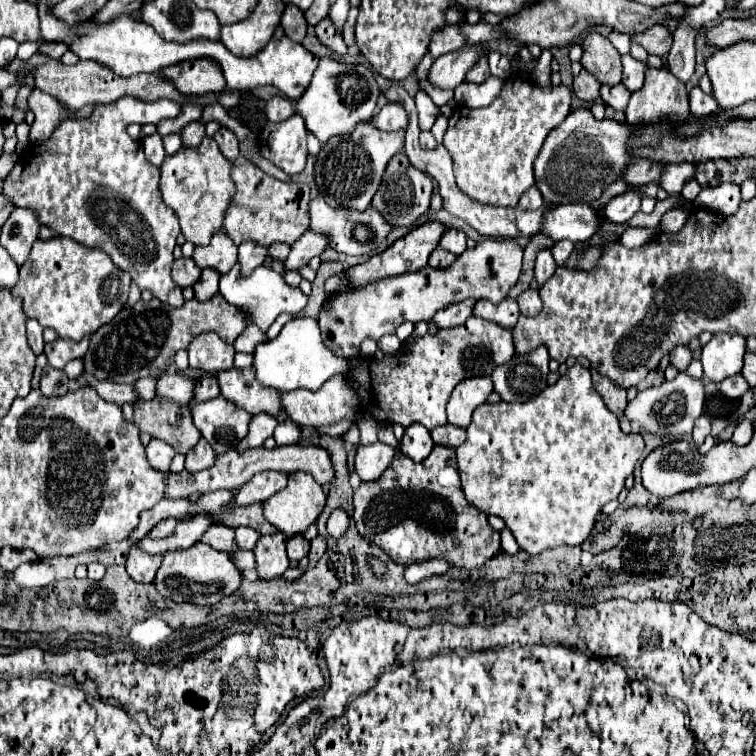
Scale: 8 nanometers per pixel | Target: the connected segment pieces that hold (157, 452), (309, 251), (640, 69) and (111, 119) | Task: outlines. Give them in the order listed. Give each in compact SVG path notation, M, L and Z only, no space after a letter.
M151 438L151 442L147 444L147 456L149 456L149 462L153 462L153 468L169 474L169 464L175 456L175 450L169 448L167 442L159 438Z
M307 230L293 246L291 246L291 254L285 260L287 270L297 270L301 266L305 266L313 256L321 254L325 248L329 248L329 238L325 234Z
M629 54L623 56L623 84L627 86L629 92L635 92L637 88L641 88L643 78L645 78L645 64L641 64L639 60L633 60Z
M123 96L111 104L101 104L93 110L91 118L63 120L55 128L51 138L35 146L35 154L23 154L25 160L19 160L9 176L3 180L3 196L15 208L33 210L39 224L55 230L59 236L67 236L83 246L107 252L121 270L131 274L133 282L141 290L149 290L155 298L173 308L181 308L185 302L181 288L171 280L173 248L177 244L177 236L181 234L177 216L173 216L173 210L161 200L159 168L145 158L145 154L141 152L141 142L133 140L125 128L133 122L157 124L163 118L177 118L179 110L181 108L175 108L173 100L167 98L163 104L141 102L133 96Z

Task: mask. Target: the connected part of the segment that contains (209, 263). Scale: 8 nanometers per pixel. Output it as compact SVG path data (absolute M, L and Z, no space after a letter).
M217 232L207 246L195 246L193 262L199 268L213 268L225 274L237 262L237 246L225 236L225 232Z

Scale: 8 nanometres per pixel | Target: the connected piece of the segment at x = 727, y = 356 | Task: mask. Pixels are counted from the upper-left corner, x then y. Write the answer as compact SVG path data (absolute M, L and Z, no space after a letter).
M717 332L703 346L701 362L705 376L709 380L721 382L725 376L733 376L733 372L741 372L745 356L745 336Z

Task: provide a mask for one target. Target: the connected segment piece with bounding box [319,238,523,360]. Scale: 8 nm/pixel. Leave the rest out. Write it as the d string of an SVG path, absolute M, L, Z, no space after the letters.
M513 238L505 240L481 240L475 248L467 248L455 262L443 270L425 266L419 272L405 272L377 280L373 284L355 288L345 296L333 296L319 314L323 344L337 356L349 360L359 354L359 346L365 338L379 340L385 334L395 332L401 322L429 322L433 314L465 296L477 296L477 300L487 298L499 304L509 288L517 282L521 274L523 250Z

